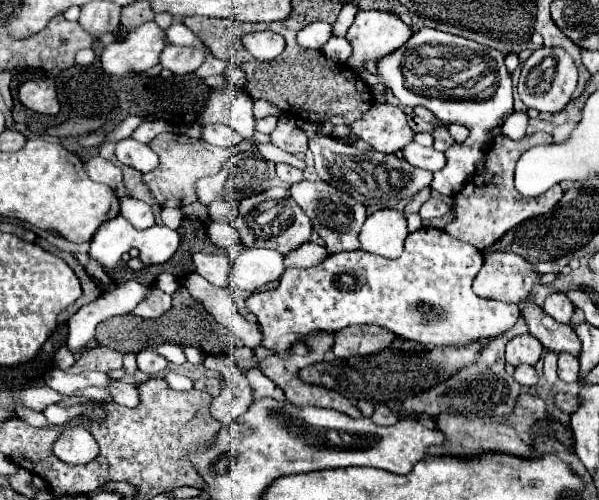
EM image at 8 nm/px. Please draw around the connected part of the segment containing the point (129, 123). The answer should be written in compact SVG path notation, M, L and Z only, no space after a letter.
M126 117L122 123L114 127L114 131L106 135L106 141L120 141L124 137L130 137L132 131L138 127L138 123L142 123L142 117Z

